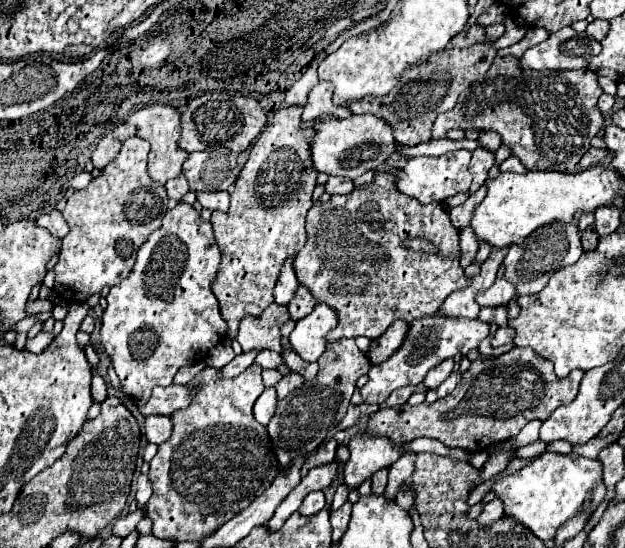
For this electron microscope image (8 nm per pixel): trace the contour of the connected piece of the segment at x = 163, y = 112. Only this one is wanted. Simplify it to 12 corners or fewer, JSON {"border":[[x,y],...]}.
{"border":[[141,108],[95,148],[103,170],[129,136],[151,144],[149,174],[157,184],[181,174],[181,114]]}

